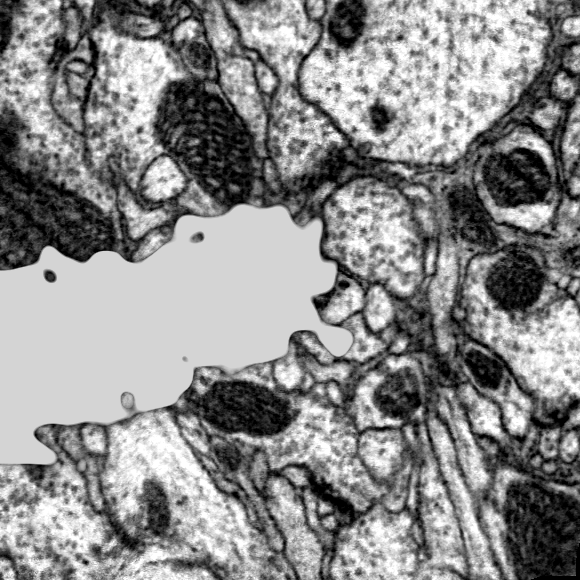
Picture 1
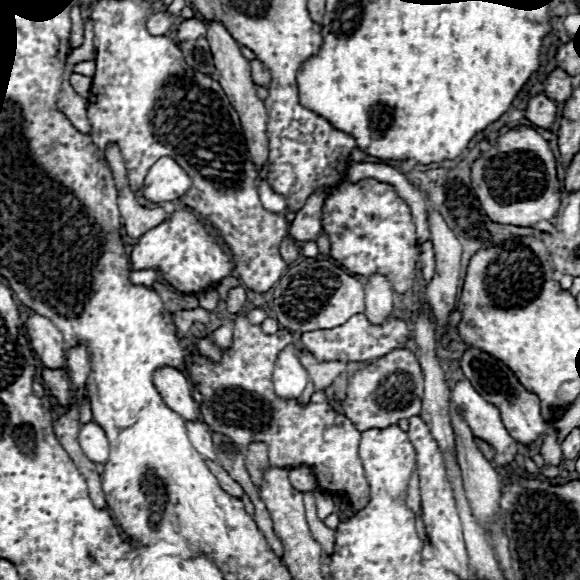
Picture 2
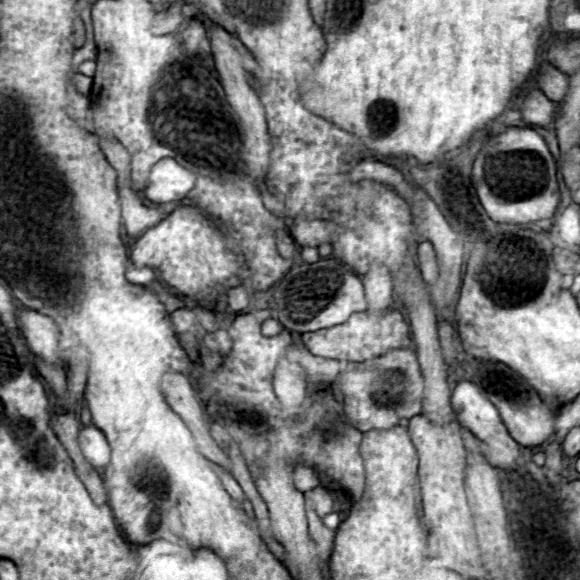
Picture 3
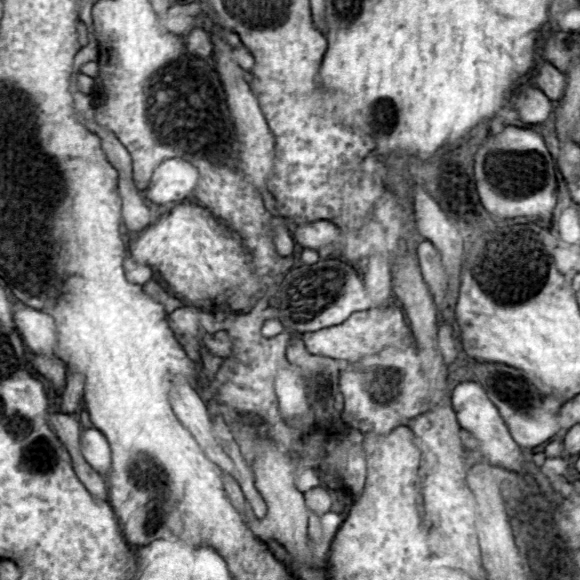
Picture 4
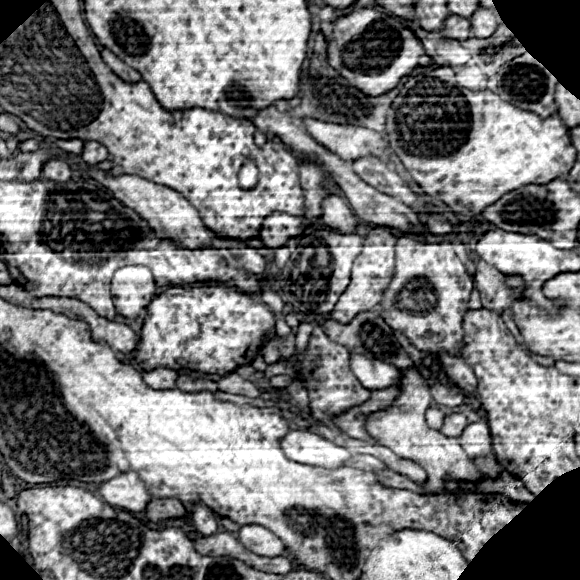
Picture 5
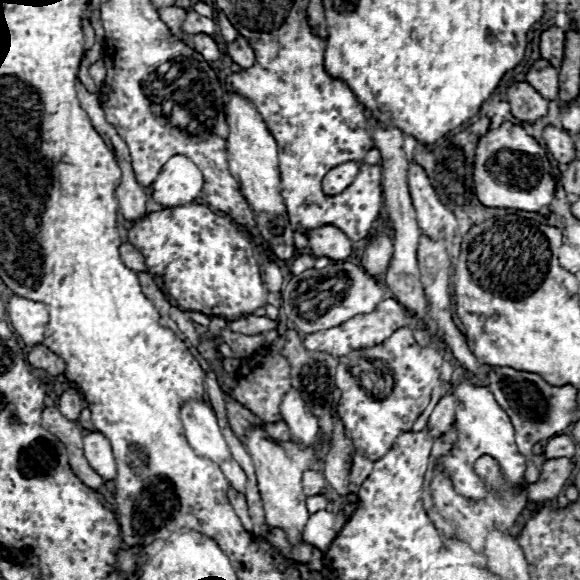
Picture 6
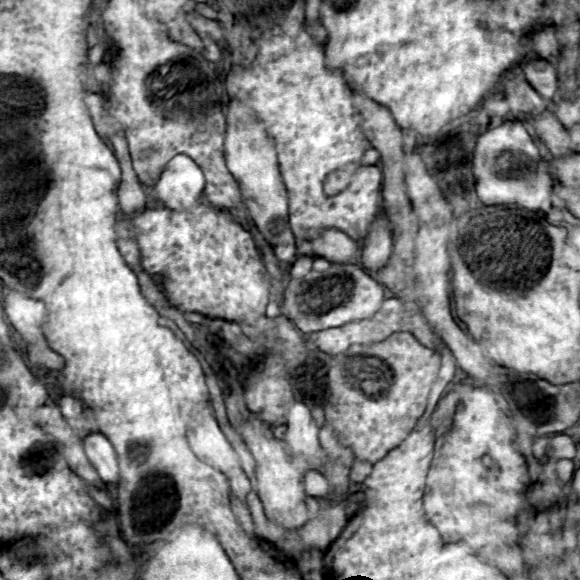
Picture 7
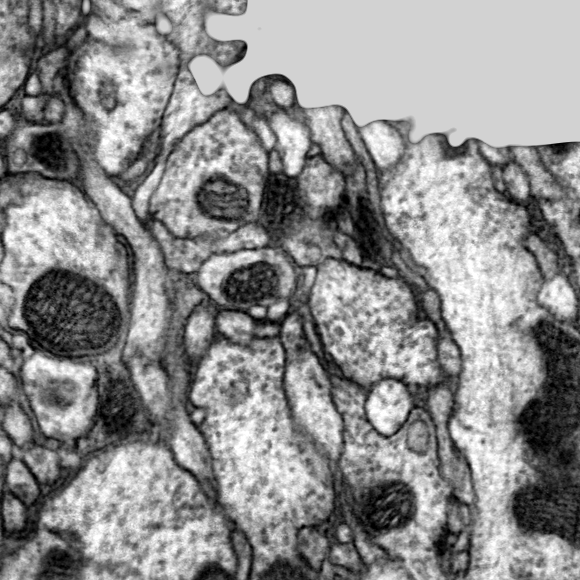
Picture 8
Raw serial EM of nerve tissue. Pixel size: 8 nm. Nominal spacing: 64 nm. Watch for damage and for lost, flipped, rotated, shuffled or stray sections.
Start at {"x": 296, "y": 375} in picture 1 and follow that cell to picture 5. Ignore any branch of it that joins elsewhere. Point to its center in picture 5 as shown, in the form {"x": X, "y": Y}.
{"x": 374, "y": 375}

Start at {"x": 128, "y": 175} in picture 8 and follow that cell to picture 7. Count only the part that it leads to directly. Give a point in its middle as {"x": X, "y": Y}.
{"x": 447, "y": 407}

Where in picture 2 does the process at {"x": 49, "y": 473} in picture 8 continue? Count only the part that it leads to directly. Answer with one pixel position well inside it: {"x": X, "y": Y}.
{"x": 541, "y": 110}

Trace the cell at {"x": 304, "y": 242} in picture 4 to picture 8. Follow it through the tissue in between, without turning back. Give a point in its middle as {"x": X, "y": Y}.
{"x": 234, "y": 324}

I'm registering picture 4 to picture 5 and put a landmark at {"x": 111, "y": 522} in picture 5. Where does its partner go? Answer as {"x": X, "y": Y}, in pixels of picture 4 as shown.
{"x": 1, "y": 337}

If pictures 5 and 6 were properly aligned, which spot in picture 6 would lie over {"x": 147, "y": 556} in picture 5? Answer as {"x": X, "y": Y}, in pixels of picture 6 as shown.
{"x": 4, "y": 386}

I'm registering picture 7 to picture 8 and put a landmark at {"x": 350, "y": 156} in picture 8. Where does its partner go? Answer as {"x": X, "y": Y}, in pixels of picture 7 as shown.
{"x": 243, "y": 429}

